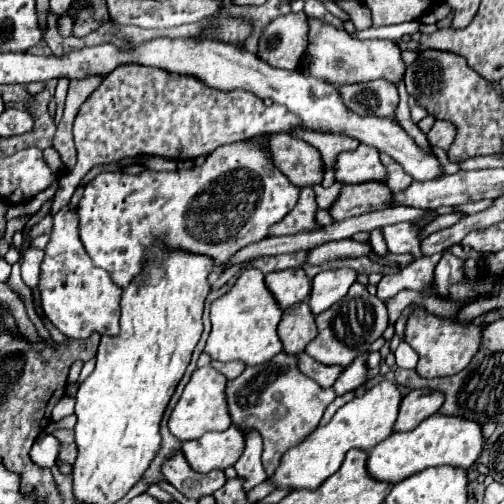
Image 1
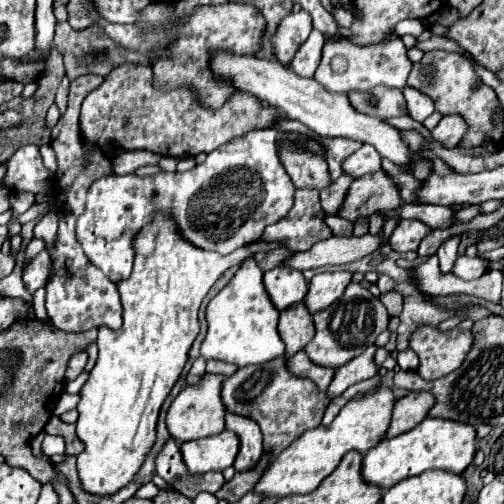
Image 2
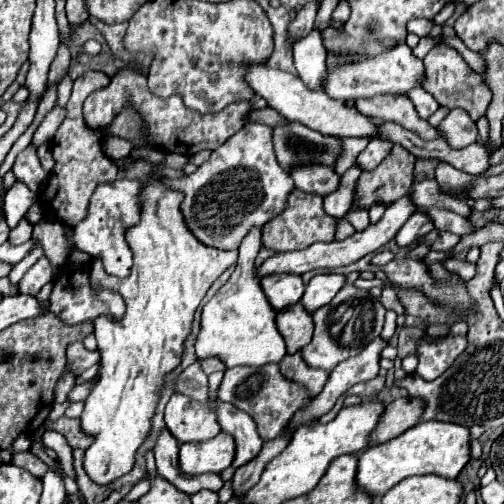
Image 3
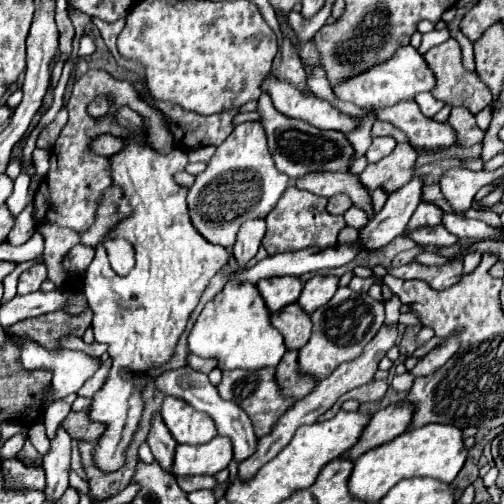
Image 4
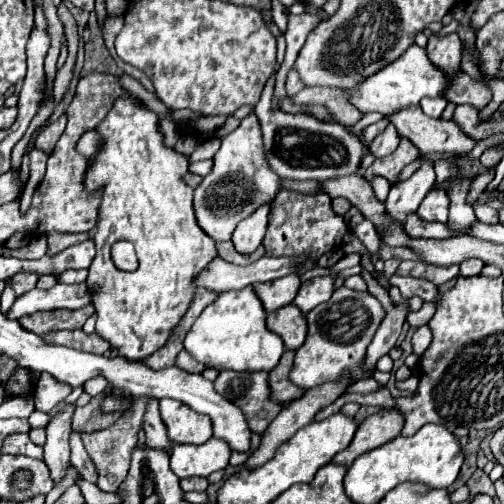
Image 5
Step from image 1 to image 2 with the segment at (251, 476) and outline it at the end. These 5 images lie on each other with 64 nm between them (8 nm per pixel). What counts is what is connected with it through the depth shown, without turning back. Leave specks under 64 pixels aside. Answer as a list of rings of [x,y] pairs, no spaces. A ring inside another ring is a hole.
[[[226,410],[226,430],[236,432],[240,440],[240,452],[236,456],[234,468],[236,472],[250,470],[252,464],[256,464],[264,452],[262,448],[262,432],[254,420],[248,420],[248,416],[236,416],[234,412]]]

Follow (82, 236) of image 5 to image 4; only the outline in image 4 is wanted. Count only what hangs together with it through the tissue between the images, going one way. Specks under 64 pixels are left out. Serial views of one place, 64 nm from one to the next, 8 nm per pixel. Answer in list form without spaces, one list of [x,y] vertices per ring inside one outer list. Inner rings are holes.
[[[40,226],[36,230],[44,236],[44,242],[46,242],[42,260],[46,262],[48,278],[60,288],[64,286],[64,276],[66,276],[66,272],[60,270],[60,262],[62,262],[60,258],[66,256],[68,248],[80,242],[80,234],[68,228],[58,228],[58,226]]]

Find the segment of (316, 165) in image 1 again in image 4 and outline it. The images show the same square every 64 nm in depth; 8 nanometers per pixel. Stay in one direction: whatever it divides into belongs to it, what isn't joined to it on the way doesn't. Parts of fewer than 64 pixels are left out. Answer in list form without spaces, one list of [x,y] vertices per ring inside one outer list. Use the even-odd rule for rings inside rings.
[[[312,172],[304,178],[296,180],[296,186],[308,192],[314,192],[318,196],[336,196],[336,194],[346,194],[350,196],[352,204],[358,206],[360,210],[366,212],[368,218],[372,218],[374,206],[372,206],[372,194],[364,184],[360,184],[360,178],[350,172]]]

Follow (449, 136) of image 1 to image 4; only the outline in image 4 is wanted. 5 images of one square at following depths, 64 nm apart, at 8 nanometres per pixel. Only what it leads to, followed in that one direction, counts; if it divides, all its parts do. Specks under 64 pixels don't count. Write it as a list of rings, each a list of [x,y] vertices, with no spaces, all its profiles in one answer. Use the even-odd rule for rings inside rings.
[[[452,108],[448,124],[458,132],[460,146],[472,146],[484,140],[484,130],[478,128],[476,116],[468,112],[468,108]]]

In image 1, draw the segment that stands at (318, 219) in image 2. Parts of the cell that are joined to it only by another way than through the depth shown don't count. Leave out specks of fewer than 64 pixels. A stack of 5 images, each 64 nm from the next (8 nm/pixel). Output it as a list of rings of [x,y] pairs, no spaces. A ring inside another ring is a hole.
[[[302,188],[296,208],[292,212],[288,212],[288,216],[284,216],[284,220],[280,220],[280,224],[274,224],[270,228],[270,236],[286,236],[286,234],[310,232],[310,230],[320,228],[316,222],[316,212],[318,212],[318,204],[316,204],[314,190]]]

